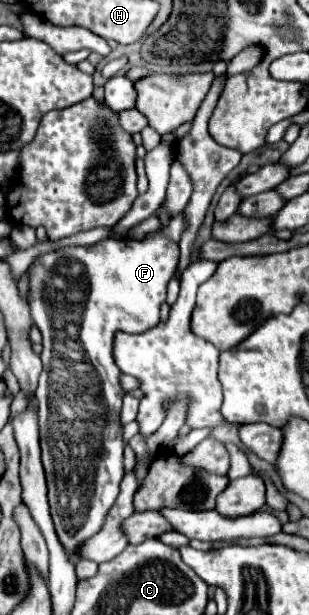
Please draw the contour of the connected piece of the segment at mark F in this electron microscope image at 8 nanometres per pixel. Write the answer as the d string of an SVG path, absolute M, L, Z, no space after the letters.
M164 202L160 204L156 218L160 220L160 228L150 238L108 238L94 246L62 248L58 252L42 254L30 266L30 308L32 318L44 336L44 370L36 388L42 464L46 470L54 528L60 536L60 544L68 548L72 562L78 560L80 544L90 540L104 526L106 514L114 506L124 478L124 426L120 424L120 404L126 392L120 386L122 372L112 356L114 336L116 332L140 334L160 322L160 306L166 302L166 286L178 266L178 244L162 234L168 220L172 220L172 216L164 212Z

